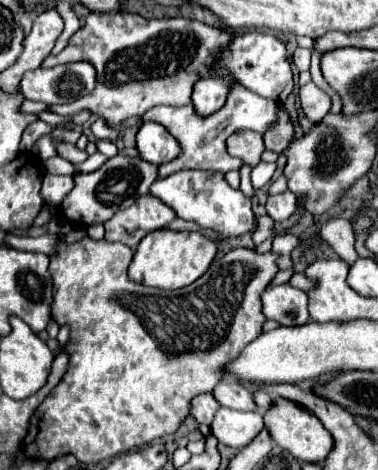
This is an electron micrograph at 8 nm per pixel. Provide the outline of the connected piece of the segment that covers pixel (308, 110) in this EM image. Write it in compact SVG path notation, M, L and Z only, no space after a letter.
M313 82L301 86L299 90L299 98L301 98L301 108L305 112L305 116L311 120L311 122L321 122L327 114L329 114L329 108L331 108L331 98L319 88L315 86Z

